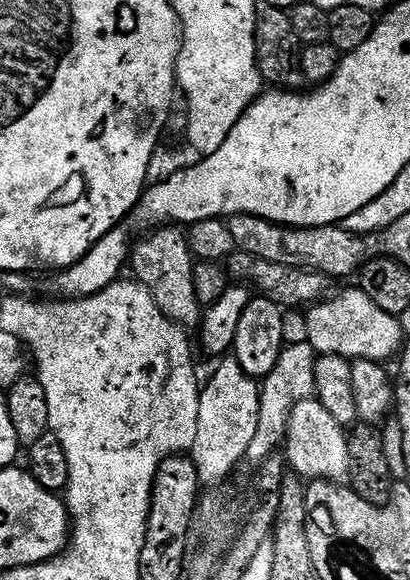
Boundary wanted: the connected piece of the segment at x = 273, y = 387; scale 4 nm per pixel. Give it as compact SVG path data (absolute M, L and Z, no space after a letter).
M309 343L303 345L287 345L281 350L279 361L275 361L275 369L271 369L271 373L260 384L261 400L259 401L259 425L255 428L255 437L251 440L251 445L247 449L244 462L250 463L253 469L260 467L263 461L267 461L267 457L271 457L284 444L285 434L289 427L289 418L295 409L295 405L299 405L303 401L314 398L315 395L315 365L318 361L318 354L313 350Z

